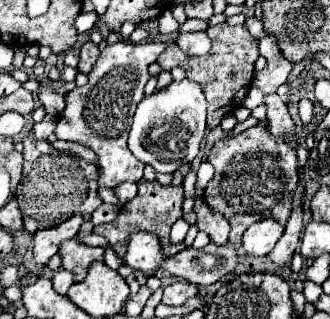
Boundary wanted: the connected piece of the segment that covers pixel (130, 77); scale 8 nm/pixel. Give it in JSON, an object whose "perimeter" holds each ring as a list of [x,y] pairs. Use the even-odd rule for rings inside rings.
{"perimeter":[[[115,42],[105,46],[101,52],[95,72],[91,72],[89,82],[83,88],[75,88],[65,94],[65,110],[57,118],[55,136],[65,142],[77,142],[97,156],[99,182],[103,186],[121,182],[139,182],[143,178],[145,164],[139,162],[127,148],[127,132],[131,128],[133,112],[143,100],[143,88],[149,80],[149,66],[157,62],[159,54],[171,42]]]}

